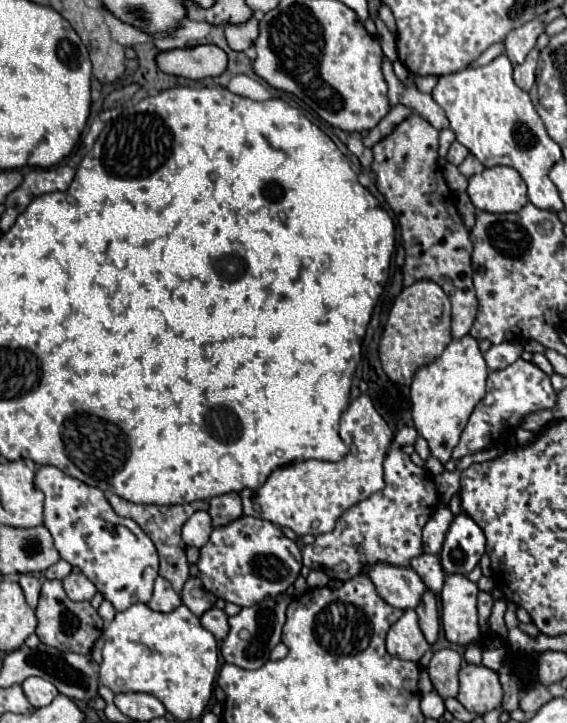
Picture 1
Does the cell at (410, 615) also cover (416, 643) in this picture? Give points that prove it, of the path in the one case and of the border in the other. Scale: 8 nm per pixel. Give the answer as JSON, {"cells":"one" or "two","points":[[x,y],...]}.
{"cells":"one","points":[[413,629]]}

